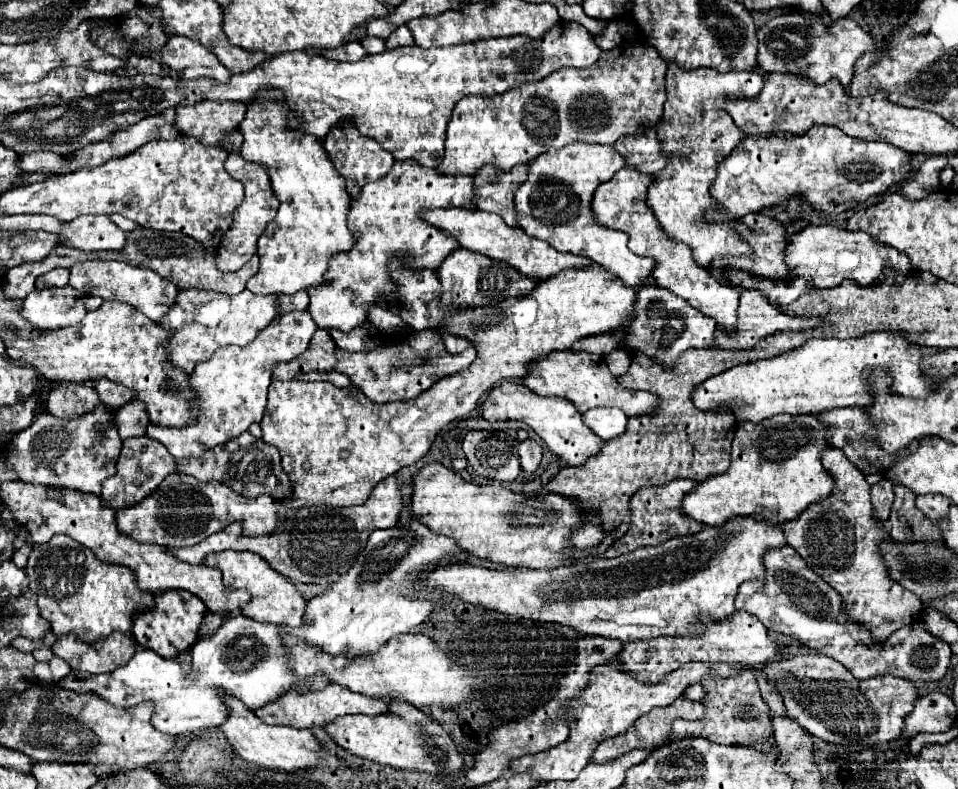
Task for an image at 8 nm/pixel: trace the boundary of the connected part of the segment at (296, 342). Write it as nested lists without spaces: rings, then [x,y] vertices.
[[[306,310],[302,314],[282,314],[248,346],[226,346],[216,350],[214,356],[208,362],[200,362],[190,376],[190,386],[198,394],[196,404],[200,410],[196,426],[160,428],[150,424],[148,436],[162,442],[174,458],[200,456],[204,450],[224,444],[230,438],[238,438],[250,424],[262,420],[274,366],[298,358],[308,348],[314,332],[314,320]]]

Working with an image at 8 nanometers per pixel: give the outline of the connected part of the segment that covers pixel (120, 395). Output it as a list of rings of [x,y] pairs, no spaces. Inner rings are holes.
[[[96,380],[92,386],[98,390],[100,400],[102,400],[106,406],[110,404],[112,410],[122,408],[122,406],[124,406],[126,402],[130,402],[132,396],[134,396],[134,392],[132,392],[130,388],[124,388],[122,384],[114,384],[114,382],[110,382],[110,380]]]

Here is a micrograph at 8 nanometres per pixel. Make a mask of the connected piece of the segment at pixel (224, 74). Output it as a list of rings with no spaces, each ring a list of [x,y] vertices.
[[[172,36],[168,44],[154,54],[154,58],[170,66],[170,74],[176,81],[209,77],[227,84],[232,76],[200,42],[182,36]]]

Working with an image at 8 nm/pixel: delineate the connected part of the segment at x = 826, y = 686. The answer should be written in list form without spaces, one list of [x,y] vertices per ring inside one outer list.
[[[800,654],[788,660],[778,662],[766,662],[762,668],[750,668],[758,674],[762,674],[768,682],[772,682],[778,690],[778,694],[784,700],[788,718],[796,720],[800,726],[804,726],[812,736],[834,742],[834,744],[856,744],[856,746],[876,746],[882,742],[898,740],[902,736],[904,718],[914,710],[914,702],[920,696],[918,688],[912,680],[896,678],[896,676],[876,676],[870,680],[856,680],[838,660],[820,656],[820,654]]]

